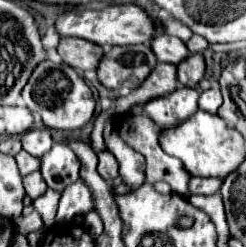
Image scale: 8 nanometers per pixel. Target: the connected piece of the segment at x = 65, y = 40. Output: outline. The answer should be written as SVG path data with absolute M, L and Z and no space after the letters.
M62 37L58 45L58 53L74 69L96 69L104 51L100 45L90 43L86 39L76 39L76 37Z

